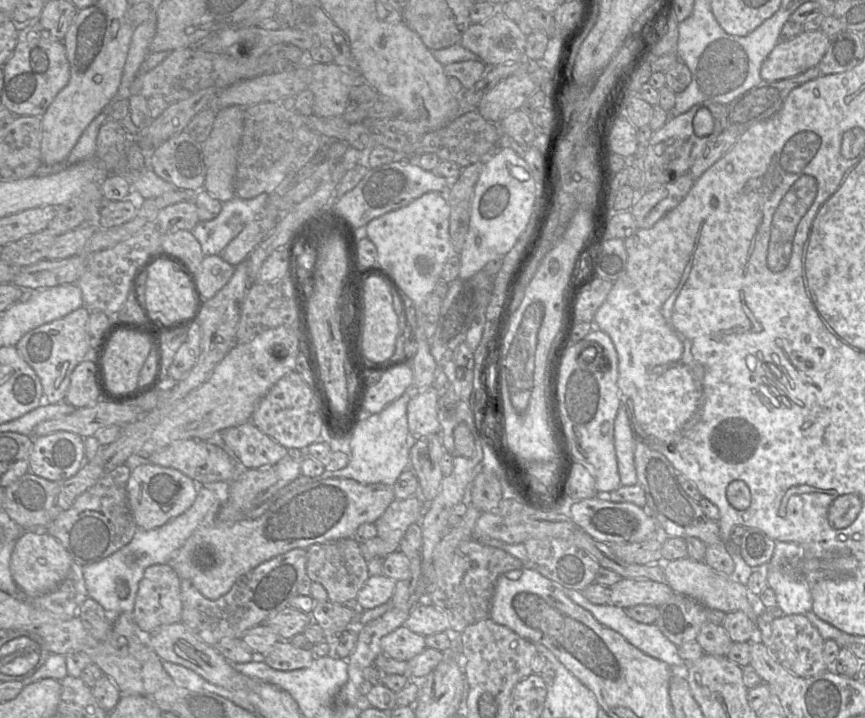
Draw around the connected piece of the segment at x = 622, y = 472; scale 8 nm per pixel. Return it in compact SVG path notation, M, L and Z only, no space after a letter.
M621 404L614 422L614 445L621 484L632 486L638 483L634 463L636 442L632 435L625 407Z

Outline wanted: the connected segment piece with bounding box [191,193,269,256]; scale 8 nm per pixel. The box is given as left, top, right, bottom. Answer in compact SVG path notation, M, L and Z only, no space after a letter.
M262 193L252 199L234 196L222 202L219 215L209 221L199 221L191 230L204 256L220 255L246 224L261 215L269 195Z

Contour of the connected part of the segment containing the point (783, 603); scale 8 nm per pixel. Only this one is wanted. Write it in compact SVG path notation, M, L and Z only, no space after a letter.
M775 541L772 558L765 567L767 585L770 586L777 599L777 605L785 615L803 614L812 610L812 595L802 574L799 573L799 555L802 547L798 543Z

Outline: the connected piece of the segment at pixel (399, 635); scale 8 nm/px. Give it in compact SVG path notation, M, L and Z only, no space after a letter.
M405 626L398 627L381 639L382 653L396 660L409 661L426 648L425 638Z

